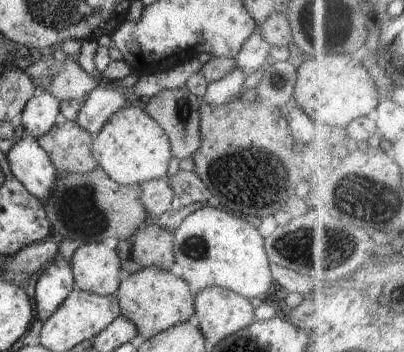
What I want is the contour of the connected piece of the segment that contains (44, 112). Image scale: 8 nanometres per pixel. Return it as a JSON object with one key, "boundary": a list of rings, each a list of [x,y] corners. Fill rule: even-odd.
{"boundary":[[[40,91],[25,104],[18,125],[23,125],[26,134],[33,135],[36,139],[49,132],[57,123],[61,103],[52,94]]]}

